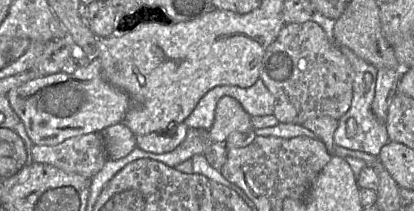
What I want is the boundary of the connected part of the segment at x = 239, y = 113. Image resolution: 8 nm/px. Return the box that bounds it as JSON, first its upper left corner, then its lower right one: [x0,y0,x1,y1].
[208,96,253,144]

